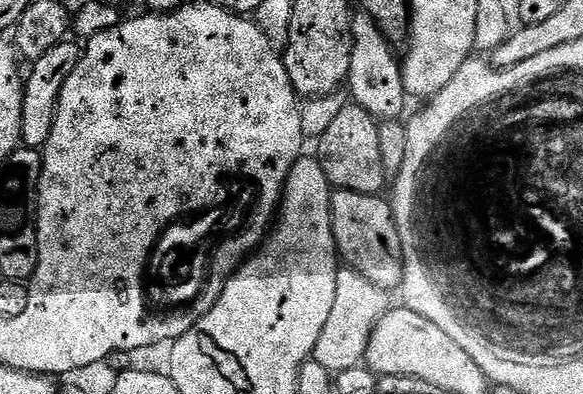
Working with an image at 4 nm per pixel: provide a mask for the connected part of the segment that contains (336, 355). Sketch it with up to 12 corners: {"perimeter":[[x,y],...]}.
{"perimeter":[[349,267],[313,360],[337,375],[364,360],[391,294]]}

